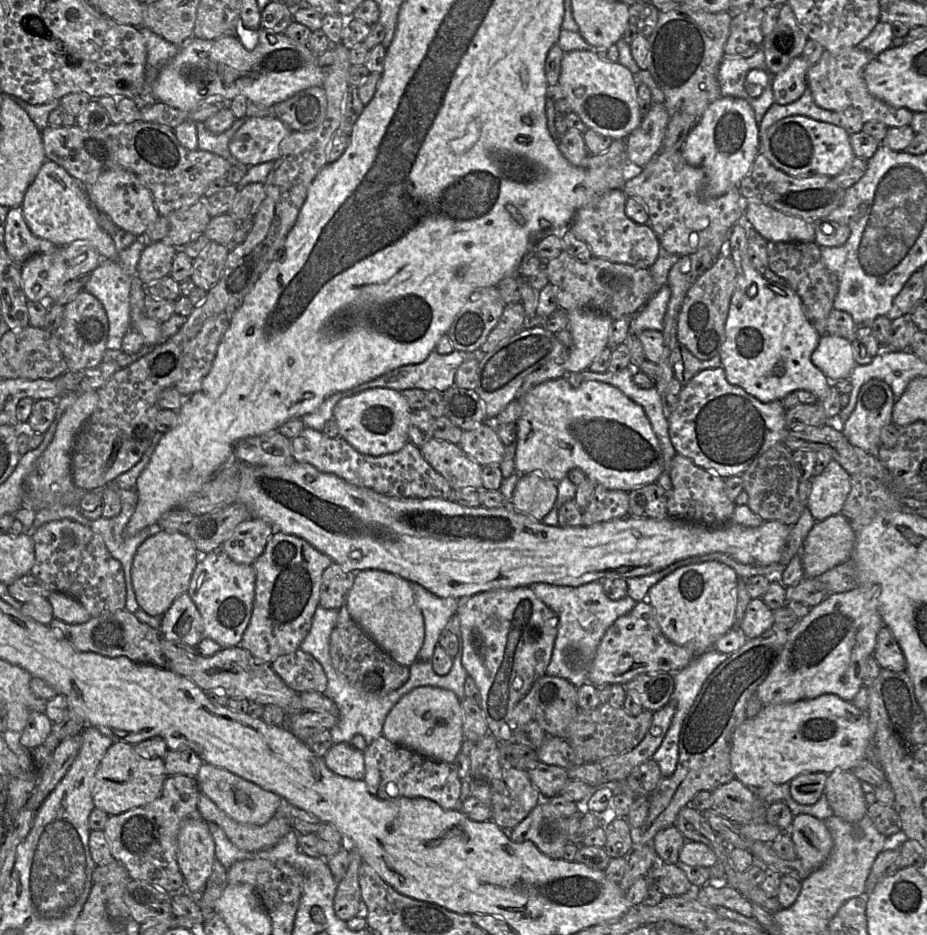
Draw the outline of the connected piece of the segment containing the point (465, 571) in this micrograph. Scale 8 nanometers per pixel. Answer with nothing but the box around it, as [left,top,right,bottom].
[237,461,790,599]

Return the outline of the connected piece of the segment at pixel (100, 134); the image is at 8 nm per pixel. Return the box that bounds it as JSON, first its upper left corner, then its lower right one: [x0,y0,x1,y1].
[41,120,233,216]

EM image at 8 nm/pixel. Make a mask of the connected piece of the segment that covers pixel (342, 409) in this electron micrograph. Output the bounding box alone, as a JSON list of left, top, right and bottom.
[333,387,412,456]

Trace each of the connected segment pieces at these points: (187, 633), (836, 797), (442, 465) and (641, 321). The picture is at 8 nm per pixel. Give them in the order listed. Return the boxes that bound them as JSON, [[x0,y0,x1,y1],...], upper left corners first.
[[160,593,203,647],[824,770,869,823],[420,437,482,489],[630,284,671,334]]

